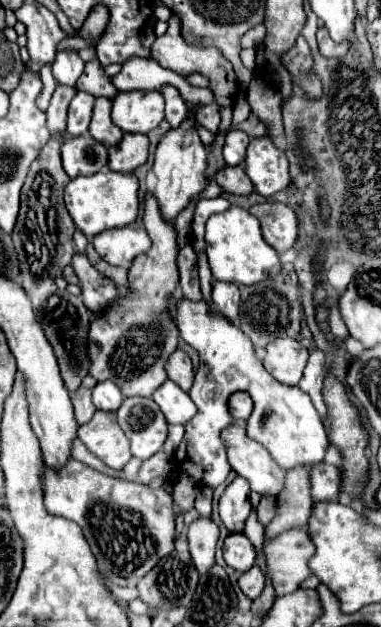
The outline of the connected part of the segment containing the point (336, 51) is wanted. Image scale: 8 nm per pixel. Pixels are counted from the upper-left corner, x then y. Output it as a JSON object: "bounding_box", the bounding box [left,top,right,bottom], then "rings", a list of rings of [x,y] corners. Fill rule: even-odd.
{"bounding_box":[317,25,349,57],"rings":[[[321,25],[319,31],[317,31],[317,43],[319,43],[321,55],[325,55],[325,57],[343,57],[343,55],[347,53],[347,49],[349,49],[347,41],[335,43],[335,41],[329,37],[327,27],[323,27],[323,25]]]}

